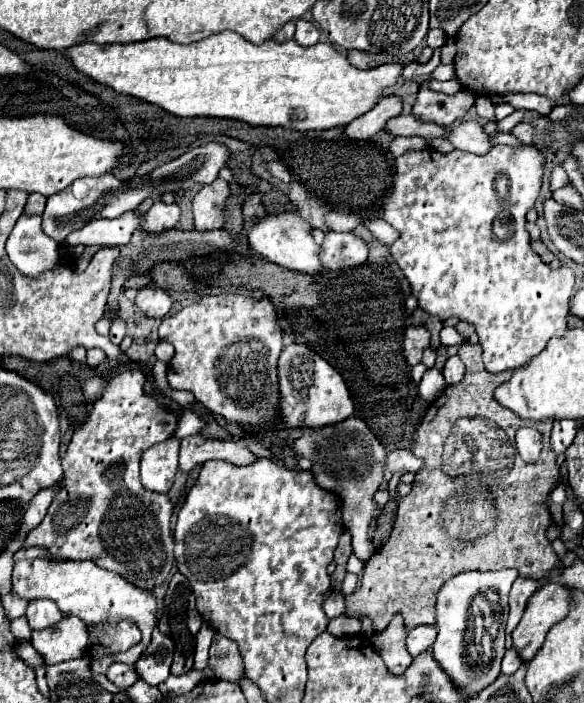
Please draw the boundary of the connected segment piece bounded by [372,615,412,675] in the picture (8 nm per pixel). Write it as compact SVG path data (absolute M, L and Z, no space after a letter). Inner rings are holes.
M396 615L396 617L390 621L390 625L388 625L386 631L382 631L380 635L374 635L374 637L372 637L374 647L378 649L380 657L382 657L384 663L386 663L386 667L388 667L390 673L394 673L394 675L404 673L404 671L408 669L408 665L412 663L412 657L410 657L410 653L406 651L406 645L404 645L406 633L408 633L408 631L406 631L406 627L404 627L404 623L402 623L402 617Z

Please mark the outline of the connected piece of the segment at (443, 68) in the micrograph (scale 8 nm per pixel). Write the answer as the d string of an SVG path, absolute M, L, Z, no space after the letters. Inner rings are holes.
M440 63L440 65L430 73L430 77L436 79L436 81L450 81L450 79L456 77L454 65L442 65L442 63Z

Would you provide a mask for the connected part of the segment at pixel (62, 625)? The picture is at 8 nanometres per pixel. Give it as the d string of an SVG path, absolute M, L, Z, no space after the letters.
M70 615L48 629L32 631L30 641L46 665L56 665L84 655L88 629L82 619Z

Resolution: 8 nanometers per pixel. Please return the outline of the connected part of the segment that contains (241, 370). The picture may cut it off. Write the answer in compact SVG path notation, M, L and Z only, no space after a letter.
M246 293L206 295L198 303L190 303L178 313L166 317L160 325L160 339L166 339L174 345L174 357L168 367L168 383L172 389L192 393L206 409L238 425L248 423L252 427L262 427L276 421L276 405L280 399L276 363L284 345L276 307L268 297L256 299Z

